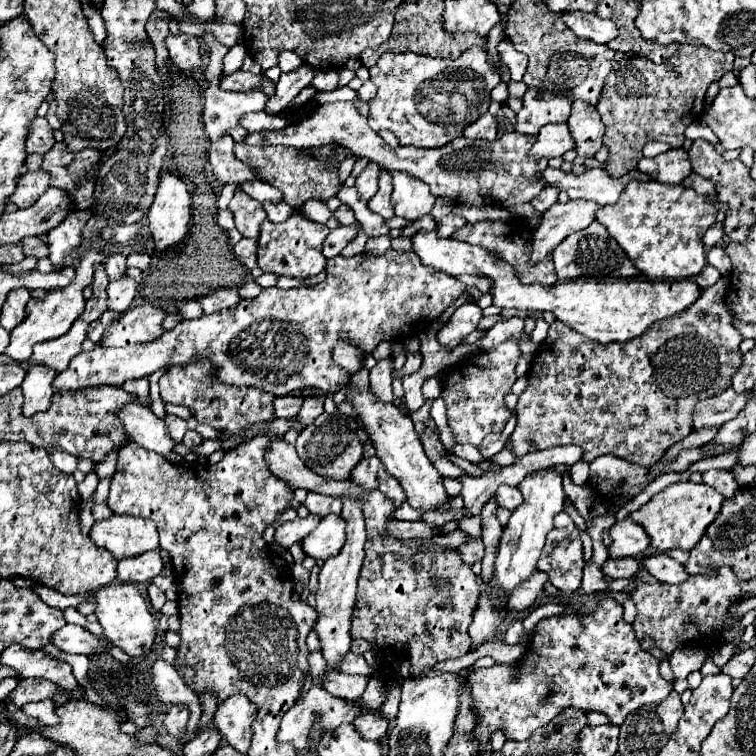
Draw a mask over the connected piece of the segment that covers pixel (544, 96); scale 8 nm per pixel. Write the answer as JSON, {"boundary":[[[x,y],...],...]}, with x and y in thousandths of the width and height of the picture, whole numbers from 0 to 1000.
{"boundary":[[[700,116],[692,127],[692,143],[684,151],[681,175],[710,180],[716,167],[750,161],[753,151],[755,151],[755,130],[737,127],[726,119]]]}

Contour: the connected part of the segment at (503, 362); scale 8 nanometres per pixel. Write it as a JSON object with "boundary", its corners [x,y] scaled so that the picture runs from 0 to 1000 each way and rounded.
{"boundary":[[[671,450],[647,466],[628,466],[607,481],[594,484],[581,495],[586,516],[583,526],[591,537],[591,561],[604,587],[634,590],[644,574],[665,571],[676,545],[668,537],[668,524],[684,503],[681,484],[687,476],[687,458],[681,450]]]}

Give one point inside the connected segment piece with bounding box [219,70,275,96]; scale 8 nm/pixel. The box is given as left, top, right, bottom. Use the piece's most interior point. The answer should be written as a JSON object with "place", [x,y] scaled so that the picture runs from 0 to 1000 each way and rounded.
{"place":[319,107]}

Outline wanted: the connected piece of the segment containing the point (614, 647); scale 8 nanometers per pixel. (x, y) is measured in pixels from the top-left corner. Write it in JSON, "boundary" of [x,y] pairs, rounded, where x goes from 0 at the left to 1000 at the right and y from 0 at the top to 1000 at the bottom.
{"boundary":[[[800,791],[779,815],[739,812],[716,820],[702,836],[700,860],[687,873],[684,884],[671,878],[634,884],[623,892],[620,907],[626,915],[626,942],[634,947],[628,976],[636,981],[636,987],[642,987],[647,974],[660,963],[668,966],[671,976],[697,979],[710,963],[726,958],[750,934],[761,934],[774,942],[795,942],[808,952],[808,958],[824,958],[829,944],[853,931],[880,926],[890,913],[888,905],[872,892],[872,873],[851,862],[843,852],[835,828],[824,820],[824,802],[811,791]]]}

